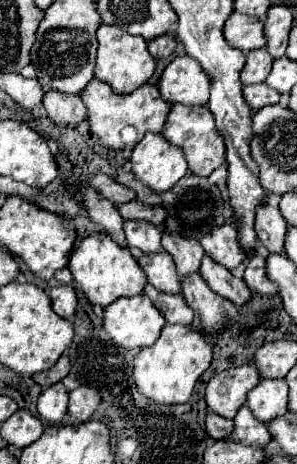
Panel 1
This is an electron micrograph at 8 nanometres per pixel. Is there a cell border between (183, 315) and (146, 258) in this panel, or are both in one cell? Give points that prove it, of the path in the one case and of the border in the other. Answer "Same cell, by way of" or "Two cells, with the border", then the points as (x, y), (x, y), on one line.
Two cells, with the border (148, 283), (152, 284), (158, 291), (166, 292), (166, 295), (180, 295)

